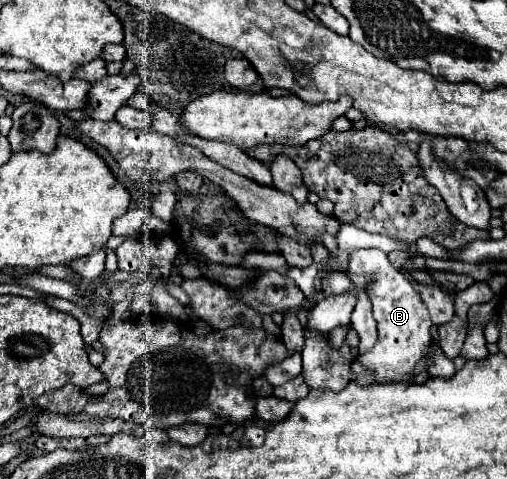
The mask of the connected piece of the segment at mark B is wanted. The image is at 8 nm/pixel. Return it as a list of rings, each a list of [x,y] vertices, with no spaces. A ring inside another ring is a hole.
[[[356,250],[350,254],[348,274],[362,274],[370,278],[366,294],[372,302],[374,320],[378,322],[378,340],[368,350],[358,354],[358,362],[374,374],[378,384],[390,382],[414,382],[414,366],[428,354],[432,344],[432,320],[420,294],[414,290],[412,282],[390,264],[388,254],[382,250]]]

